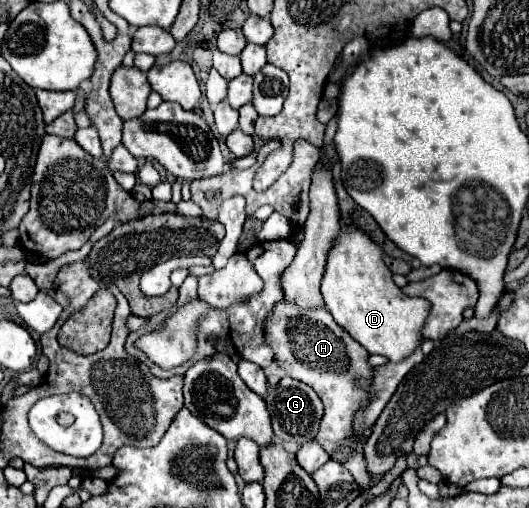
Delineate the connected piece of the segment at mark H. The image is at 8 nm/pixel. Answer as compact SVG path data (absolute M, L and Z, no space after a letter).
M279 302L267 318L267 324L273 328L265 330L265 338L275 352L277 364L295 380L309 384L325 404L325 414L315 440L327 452L339 448L349 438L353 414L365 400L365 392L359 390L353 380L355 376L369 378L373 374L373 368L367 364L367 352L335 324L325 308L299 310L297 306Z

